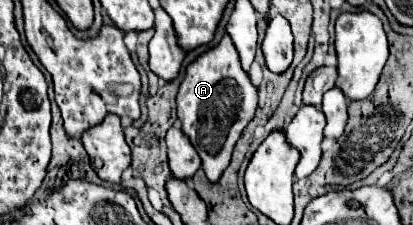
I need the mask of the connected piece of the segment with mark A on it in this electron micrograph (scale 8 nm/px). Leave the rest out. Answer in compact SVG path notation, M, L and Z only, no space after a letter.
M223 34L221 42L215 48L205 50L187 66L185 78L177 92L177 114L181 128L201 156L203 170L211 182L219 180L219 176L227 168L235 142L257 110L257 100L259 90L243 70L239 52L233 46L229 34Z

